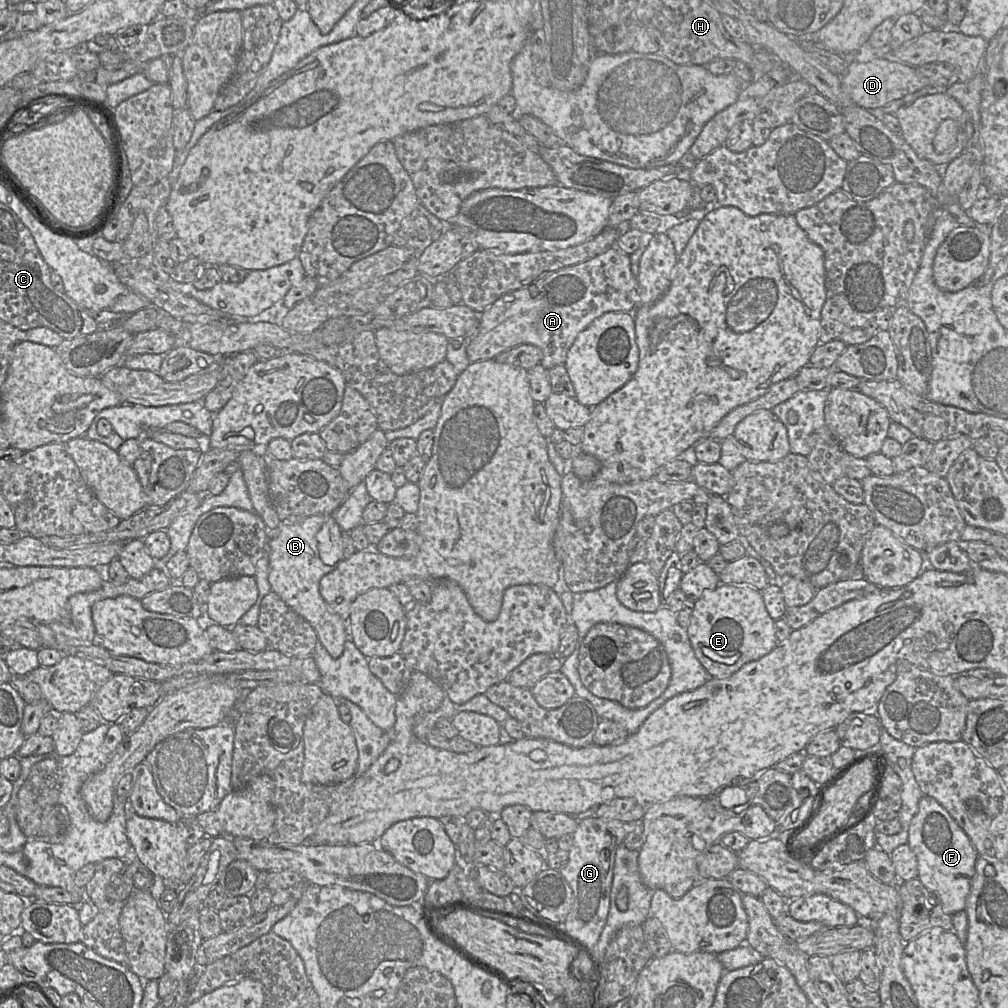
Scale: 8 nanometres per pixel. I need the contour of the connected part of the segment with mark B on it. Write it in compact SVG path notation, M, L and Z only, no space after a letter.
M315 515L296 524L280 524L276 530L268 531L272 532L267 541L269 554L268 580L271 591L275 592L292 610L303 617L313 627L318 641L333 659L340 657L343 653L345 642L348 639L348 624L327 606L320 594L319 583L324 575L333 571L336 565L343 560L341 529L333 515Z

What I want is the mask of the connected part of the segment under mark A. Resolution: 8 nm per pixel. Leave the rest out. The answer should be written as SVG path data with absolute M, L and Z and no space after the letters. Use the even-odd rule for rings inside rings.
M614 246L600 255L560 269L528 287L509 292L497 299L480 314L479 334L467 345L467 358L470 363L491 360L519 345L531 344L540 349L539 364L548 371L565 363L567 352L578 334L595 319L608 312L633 313L637 306L637 281L631 272L630 257Z

